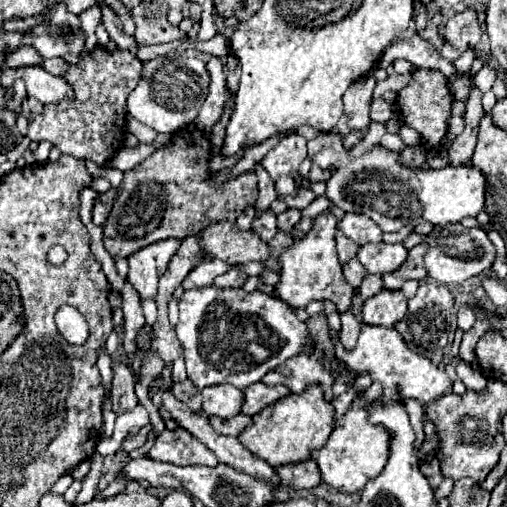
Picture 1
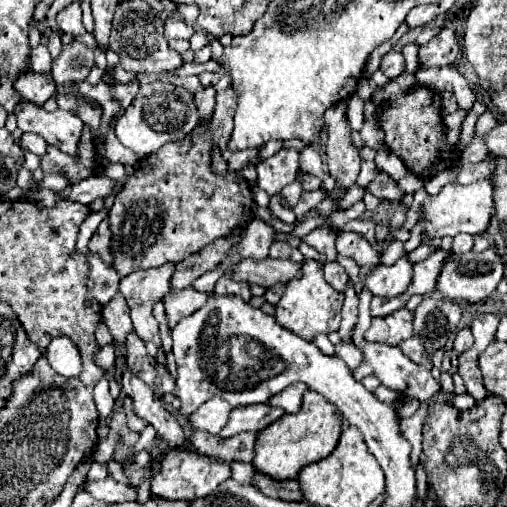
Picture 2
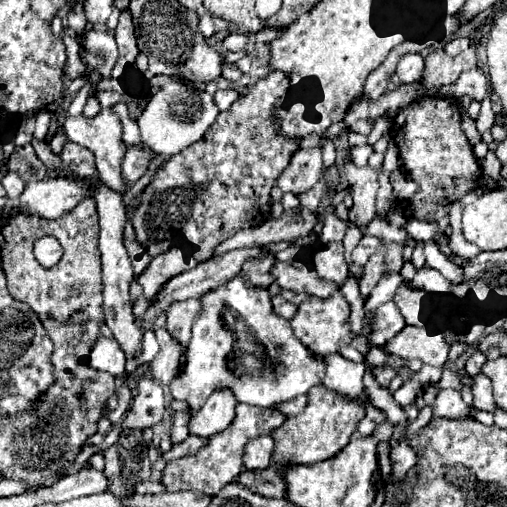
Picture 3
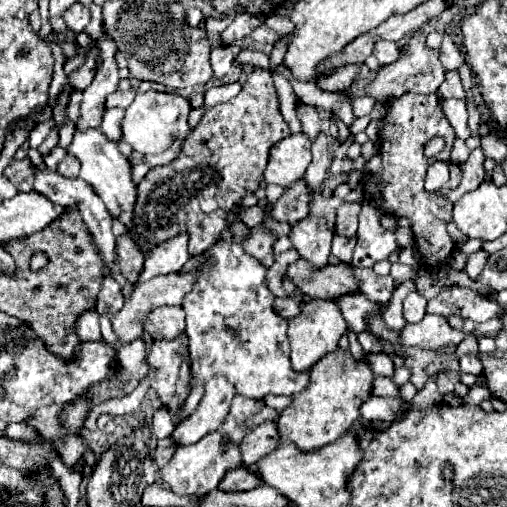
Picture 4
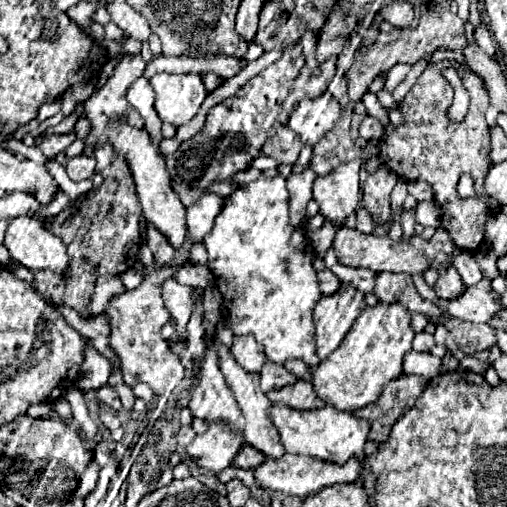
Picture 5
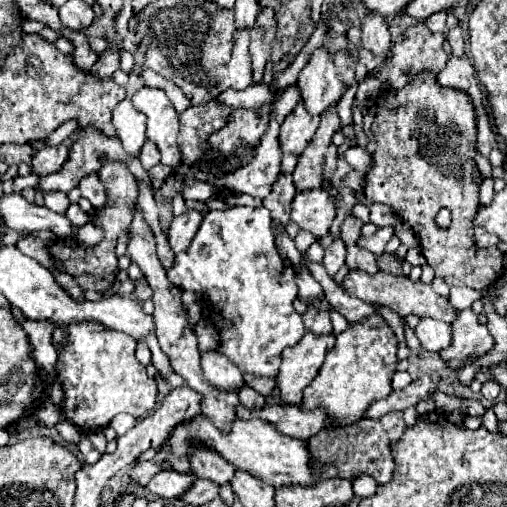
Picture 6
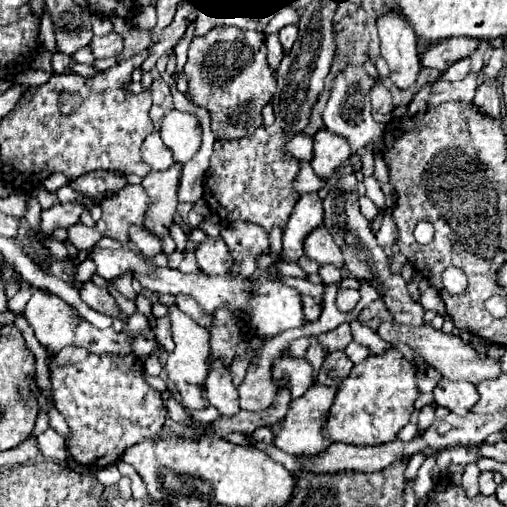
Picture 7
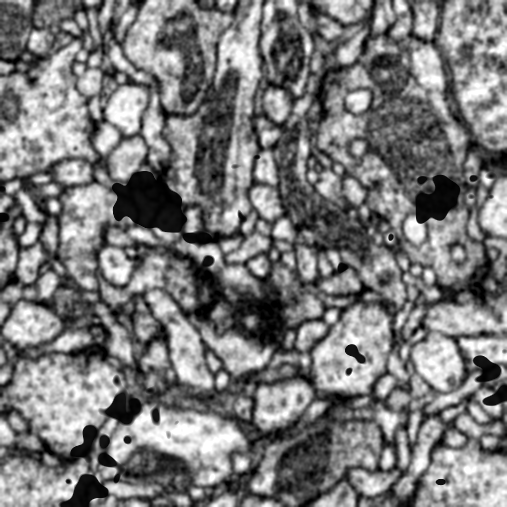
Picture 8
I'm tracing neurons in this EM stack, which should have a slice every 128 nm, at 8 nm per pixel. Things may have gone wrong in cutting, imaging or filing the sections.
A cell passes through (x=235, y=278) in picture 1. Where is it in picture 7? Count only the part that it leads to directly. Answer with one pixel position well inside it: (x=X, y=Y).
(x=306, y=217)

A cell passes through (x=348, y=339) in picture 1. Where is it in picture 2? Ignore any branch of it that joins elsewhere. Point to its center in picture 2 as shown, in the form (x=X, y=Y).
(x=350, y=310)

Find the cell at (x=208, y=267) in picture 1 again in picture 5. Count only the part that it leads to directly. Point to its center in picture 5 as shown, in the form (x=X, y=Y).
(x=179, y=299)

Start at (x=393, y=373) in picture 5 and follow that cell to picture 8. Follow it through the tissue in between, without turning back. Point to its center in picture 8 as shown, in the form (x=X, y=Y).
(x=347, y=363)

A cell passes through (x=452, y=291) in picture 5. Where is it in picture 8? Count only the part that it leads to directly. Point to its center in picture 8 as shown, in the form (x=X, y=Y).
(x=437, y=359)

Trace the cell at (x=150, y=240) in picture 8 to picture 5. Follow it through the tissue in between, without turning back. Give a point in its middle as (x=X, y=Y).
(x=109, y=103)

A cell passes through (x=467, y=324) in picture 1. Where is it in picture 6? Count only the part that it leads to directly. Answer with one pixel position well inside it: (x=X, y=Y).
(x=491, y=390)

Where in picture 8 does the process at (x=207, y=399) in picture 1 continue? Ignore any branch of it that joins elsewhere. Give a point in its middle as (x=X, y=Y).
(x=187, y=351)

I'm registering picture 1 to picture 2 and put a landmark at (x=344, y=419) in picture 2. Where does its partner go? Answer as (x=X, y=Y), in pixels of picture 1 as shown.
(x=347, y=400)

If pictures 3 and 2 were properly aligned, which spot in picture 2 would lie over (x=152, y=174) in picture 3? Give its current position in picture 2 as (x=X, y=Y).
(x=135, y=176)

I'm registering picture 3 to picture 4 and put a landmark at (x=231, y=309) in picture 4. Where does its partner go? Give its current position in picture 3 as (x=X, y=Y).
(x=242, y=311)

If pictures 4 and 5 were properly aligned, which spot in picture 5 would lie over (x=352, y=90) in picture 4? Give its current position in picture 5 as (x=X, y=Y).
(x=373, y=58)

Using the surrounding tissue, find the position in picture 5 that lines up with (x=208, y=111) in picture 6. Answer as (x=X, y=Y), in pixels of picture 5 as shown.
(x=229, y=82)

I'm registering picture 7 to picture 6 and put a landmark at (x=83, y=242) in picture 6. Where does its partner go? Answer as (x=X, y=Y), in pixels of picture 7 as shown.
(x=101, y=270)

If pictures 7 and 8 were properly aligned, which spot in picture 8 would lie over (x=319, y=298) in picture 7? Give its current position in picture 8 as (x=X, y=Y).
(x=278, y=265)

